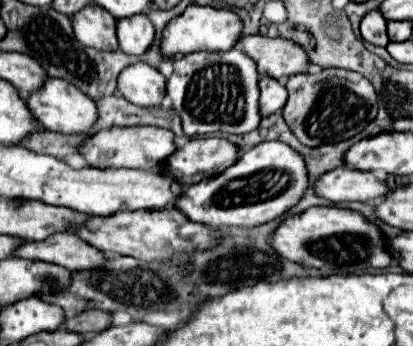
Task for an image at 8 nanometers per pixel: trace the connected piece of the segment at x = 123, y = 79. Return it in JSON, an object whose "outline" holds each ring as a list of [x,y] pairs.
{"outline":[[[143,62],[125,68],[119,74],[119,92],[137,106],[161,106],[165,98],[165,84],[167,78],[153,66]]]}

